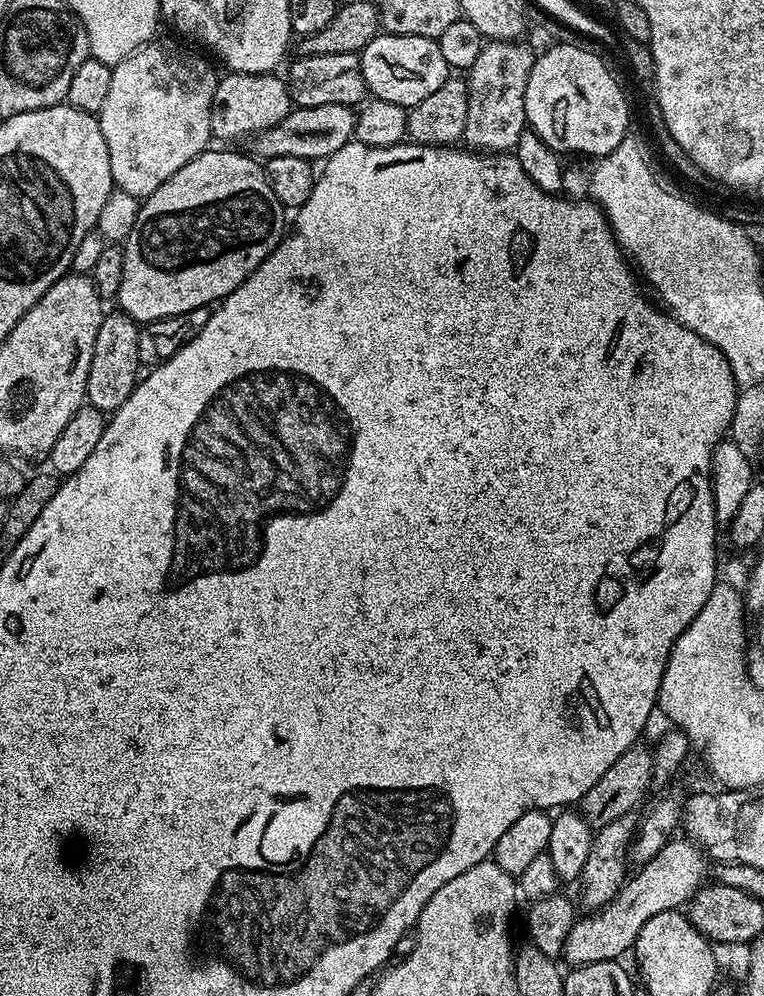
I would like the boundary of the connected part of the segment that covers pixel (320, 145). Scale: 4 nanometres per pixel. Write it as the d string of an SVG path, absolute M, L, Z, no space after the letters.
M353 105L293 107L292 111L286 114L286 118L282 118L282 122L251 137L252 149L250 152L253 157L264 162L270 158L286 158L287 156L323 162L338 150L342 150L342 146L353 143L355 134L356 112Z

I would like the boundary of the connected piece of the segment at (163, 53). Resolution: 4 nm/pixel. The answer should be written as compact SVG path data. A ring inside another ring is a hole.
M160 38L143 44L141 48L131 52L122 62L114 65L112 77L110 78L110 91L106 93L106 103L102 105L98 119L100 129L102 130L102 138L106 138L106 146L110 154L112 182L119 191L126 194L134 194L138 198L154 194L154 190L158 190L158 186L162 186L162 182L166 182L166 178L178 174L178 170L182 170L182 166L186 166L186 162L190 162L195 156L200 155L201 152L209 147L208 140L211 141L213 139L212 127L210 126L210 110L214 102L214 90L216 89L217 79L218 72L212 69L212 64L206 57L199 56L198 53L191 52L190 49L183 48L180 44L163 44Z

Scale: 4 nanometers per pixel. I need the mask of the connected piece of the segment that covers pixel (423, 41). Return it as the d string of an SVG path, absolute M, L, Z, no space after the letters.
M377 36L358 53L362 66L362 78L369 93L375 99L394 102L403 108L413 108L422 98L434 94L442 82L446 82L450 69L442 58L439 39L421 36Z

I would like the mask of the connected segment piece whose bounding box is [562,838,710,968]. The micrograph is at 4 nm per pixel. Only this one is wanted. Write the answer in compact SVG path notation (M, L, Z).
M669 840L654 858L646 861L637 876L636 873L629 875L620 893L605 908L589 911L584 914L588 916L581 915L572 923L570 934L566 934L563 963L568 963L572 968L581 968L594 962L619 961L623 952L631 953L635 949L638 934L642 934L642 926L646 926L654 914L683 909L704 887L704 875L708 876L710 872L710 864L708 866L707 863L705 853L691 840Z

